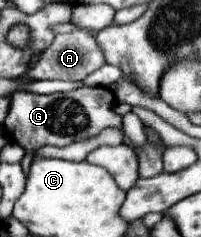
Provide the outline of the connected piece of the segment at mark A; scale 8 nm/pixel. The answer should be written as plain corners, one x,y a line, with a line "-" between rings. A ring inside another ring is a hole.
74,30
70,34
56,34
54,42
44,50
38,64
26,72
32,80
84,80
88,74
104,64
104,54
92,34
86,30

